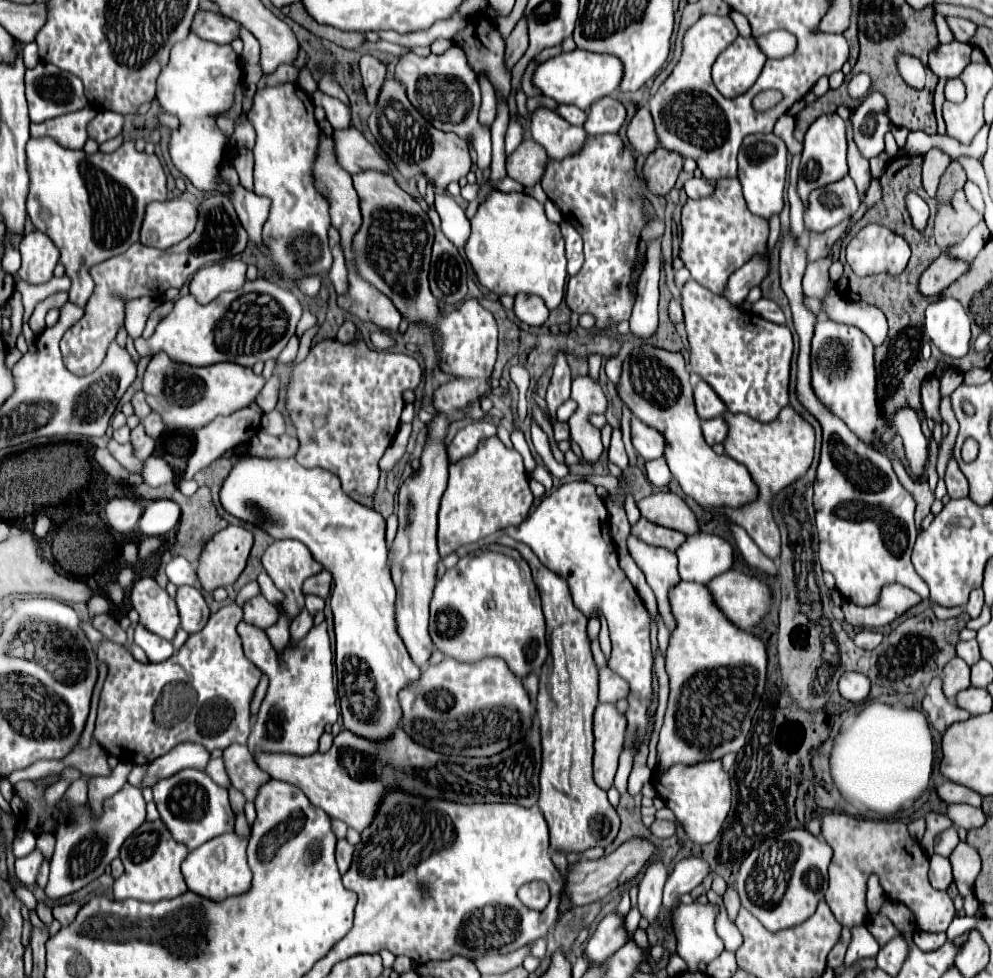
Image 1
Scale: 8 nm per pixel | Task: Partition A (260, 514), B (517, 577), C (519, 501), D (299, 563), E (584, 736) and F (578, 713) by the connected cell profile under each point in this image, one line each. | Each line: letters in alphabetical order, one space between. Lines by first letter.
A
B
C
D
E F

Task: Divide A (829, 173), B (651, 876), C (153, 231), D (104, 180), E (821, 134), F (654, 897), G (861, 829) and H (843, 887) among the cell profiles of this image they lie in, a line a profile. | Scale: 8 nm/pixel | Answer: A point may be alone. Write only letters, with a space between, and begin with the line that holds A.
A E
B F
C
D
G H

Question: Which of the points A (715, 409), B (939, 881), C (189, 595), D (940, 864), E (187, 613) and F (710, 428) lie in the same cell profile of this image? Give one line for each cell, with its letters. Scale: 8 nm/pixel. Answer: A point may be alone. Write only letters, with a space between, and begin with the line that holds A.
A
B D
C E
F

